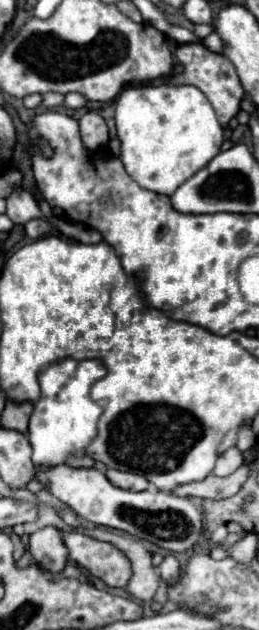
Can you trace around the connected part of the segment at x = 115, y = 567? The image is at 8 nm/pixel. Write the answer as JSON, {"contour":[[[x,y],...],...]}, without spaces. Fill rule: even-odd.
{"contour":[[[62,532],[62,540],[70,558],[90,576],[104,580],[110,588],[128,586],[128,580],[132,578],[132,564],[128,564],[128,556],[124,556],[120,548],[80,532]]]}

